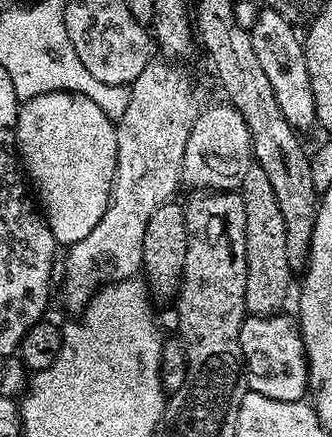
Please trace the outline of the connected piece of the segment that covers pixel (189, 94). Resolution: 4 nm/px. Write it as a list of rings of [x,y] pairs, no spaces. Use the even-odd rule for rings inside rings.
[[[150,61],[148,68],[130,83],[128,108],[124,108],[124,116],[116,119],[118,164],[110,203],[100,216],[100,224],[65,251],[66,283],[62,294],[75,312],[85,308],[103,284],[122,282],[141,271],[148,220],[183,185],[184,144],[188,144],[188,132],[192,132],[200,105],[189,72],[173,61],[161,61]]]

